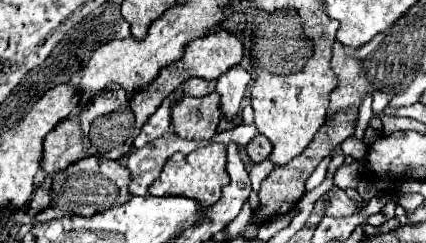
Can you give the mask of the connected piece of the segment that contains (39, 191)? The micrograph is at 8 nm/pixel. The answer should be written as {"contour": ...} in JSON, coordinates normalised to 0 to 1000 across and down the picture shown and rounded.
{"contour":[[[106,728],[106,745],[96,753],[96,770],[82,778],[82,802],[77,802],[77,819],[68,827],[68,852],[63,852],[63,868],[59,868],[68,893],[87,885],[96,860],[106,860],[106,852],[115,844],[115,827],[120,827],[115,770],[120,770],[120,728]]]}

